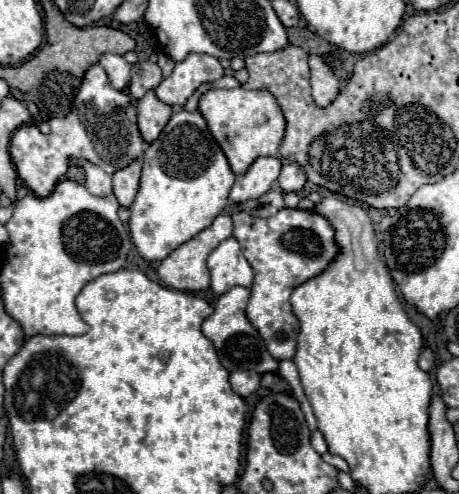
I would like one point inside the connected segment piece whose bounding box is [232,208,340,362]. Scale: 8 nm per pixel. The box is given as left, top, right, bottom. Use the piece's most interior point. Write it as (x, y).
(284, 251)

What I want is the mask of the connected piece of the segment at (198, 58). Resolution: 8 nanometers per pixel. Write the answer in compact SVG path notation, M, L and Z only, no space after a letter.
M190 54L174 66L174 72L154 90L156 96L170 106L184 106L194 90L204 82L214 82L224 76L224 68L214 56Z

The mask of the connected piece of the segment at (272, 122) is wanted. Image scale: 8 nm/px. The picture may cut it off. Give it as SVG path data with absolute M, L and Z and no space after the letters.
M208 90L200 98L200 114L206 118L208 128L216 142L222 146L234 174L244 174L248 166L260 156L276 156L286 132L286 118L276 98L268 90Z

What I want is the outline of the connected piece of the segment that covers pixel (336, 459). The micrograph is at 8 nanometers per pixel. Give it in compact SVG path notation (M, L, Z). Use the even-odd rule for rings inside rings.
M326 452L325 454L322 455L322 459L323 459L323 461L332 465L339 471L343 471L346 473L350 472L350 468L349 468L347 462L343 458L340 458L339 456L332 455L329 452Z

